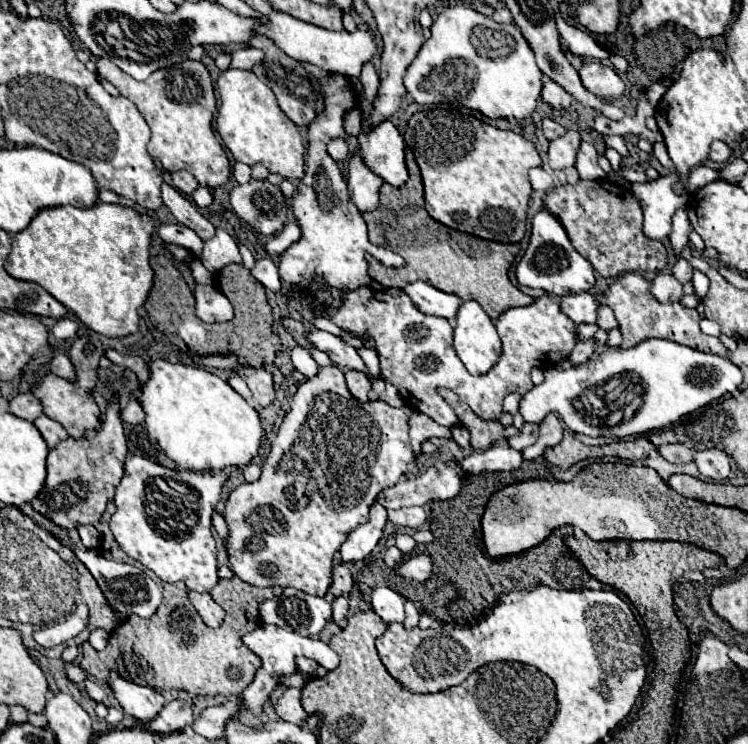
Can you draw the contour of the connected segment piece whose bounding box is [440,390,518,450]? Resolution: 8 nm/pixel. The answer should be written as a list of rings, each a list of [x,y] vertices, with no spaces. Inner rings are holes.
[[[440,390],[440,396],[454,408],[458,420],[470,430],[472,434],[472,448],[474,450],[486,450],[490,448],[490,444],[502,440],[502,438],[510,438],[510,436],[516,436],[518,430],[514,426],[510,428],[502,428],[500,422],[486,422],[486,420],[480,420],[464,402],[460,402],[456,398],[456,394],[452,394],[450,390]]]

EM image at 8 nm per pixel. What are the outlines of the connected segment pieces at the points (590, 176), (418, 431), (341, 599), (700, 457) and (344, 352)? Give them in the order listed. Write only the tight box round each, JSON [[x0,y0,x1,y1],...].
[[576,140,606,180],[408,412,452,458],[332,596,348,622],[694,448,732,482],[308,328,376,378]]

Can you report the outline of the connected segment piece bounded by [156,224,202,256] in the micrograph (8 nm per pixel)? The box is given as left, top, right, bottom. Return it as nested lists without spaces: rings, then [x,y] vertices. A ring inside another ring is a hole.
[[[160,224],[156,228],[156,234],[170,244],[178,244],[188,248],[194,256],[198,256],[202,252],[202,240],[198,238],[196,232],[192,232],[190,228],[182,226],[182,224]]]

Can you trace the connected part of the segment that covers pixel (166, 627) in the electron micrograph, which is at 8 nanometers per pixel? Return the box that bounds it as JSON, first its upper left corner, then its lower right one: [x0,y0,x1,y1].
[96,502,272,696]

